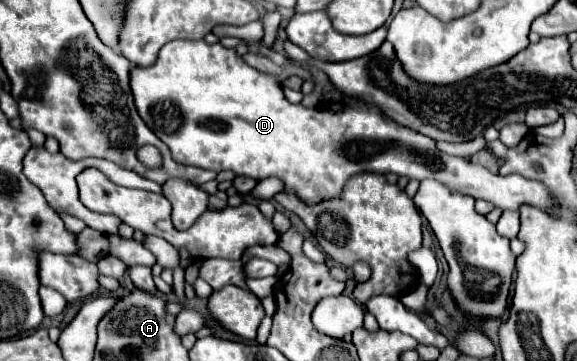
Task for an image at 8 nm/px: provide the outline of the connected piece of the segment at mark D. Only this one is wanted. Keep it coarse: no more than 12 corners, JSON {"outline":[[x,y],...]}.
{"outline":[[205,40],[129,70],[175,162],[277,176],[305,204],[353,174],[441,180],[555,218],[499,176],[361,108],[303,108]]}

